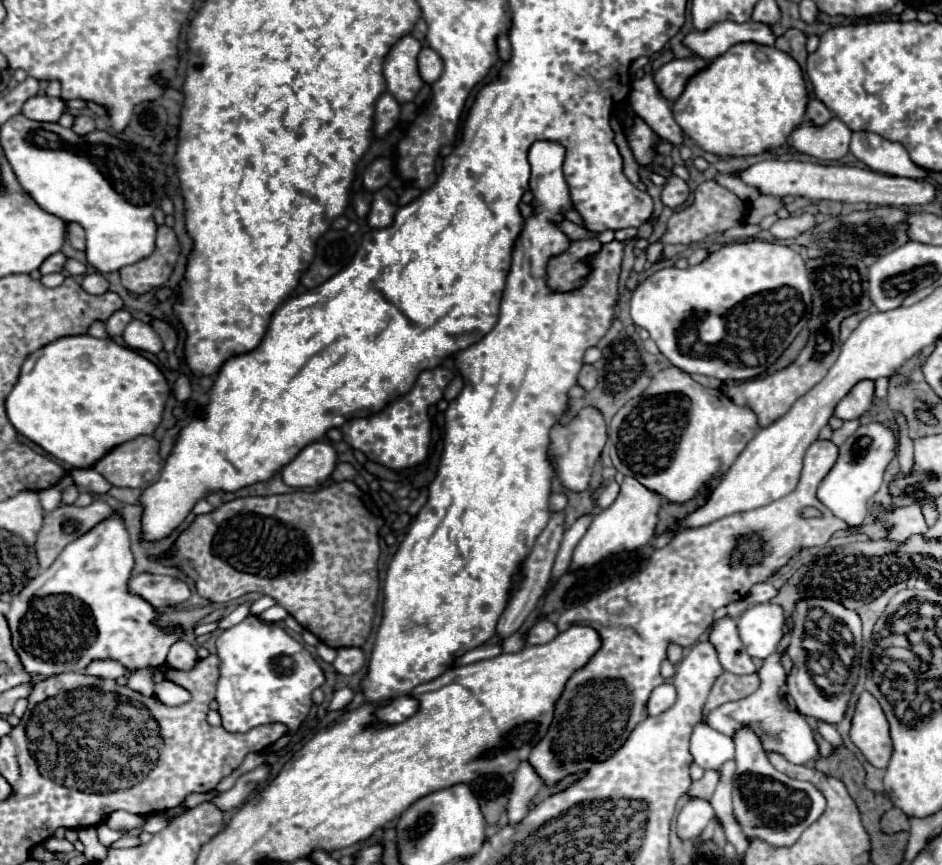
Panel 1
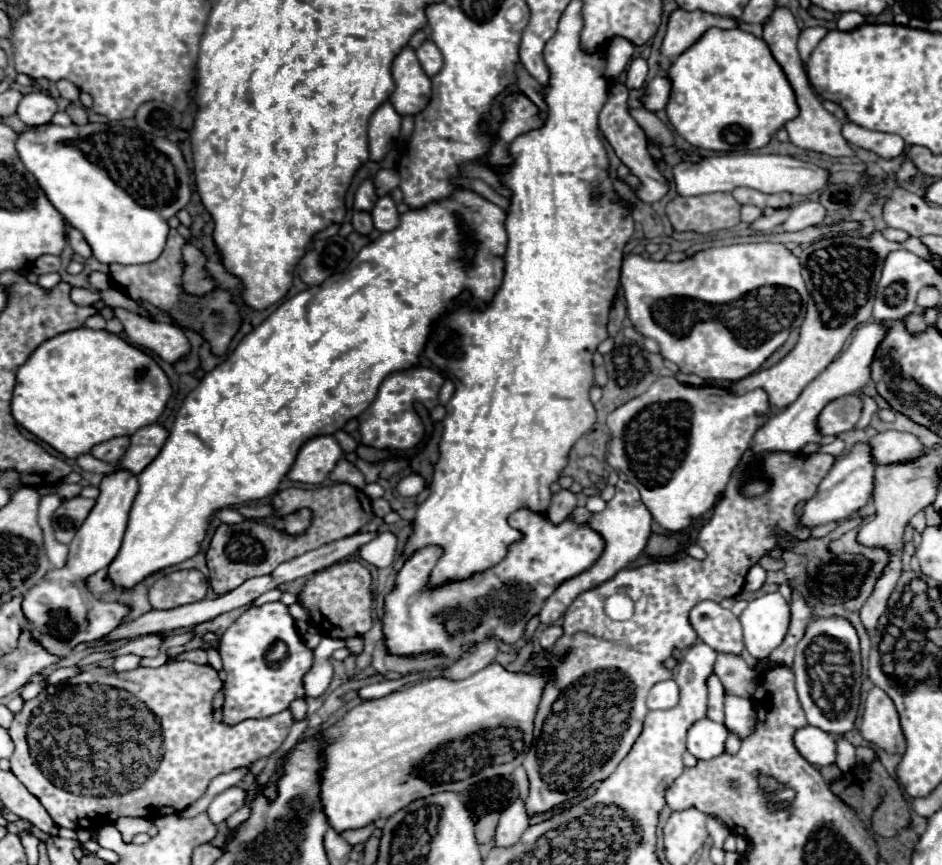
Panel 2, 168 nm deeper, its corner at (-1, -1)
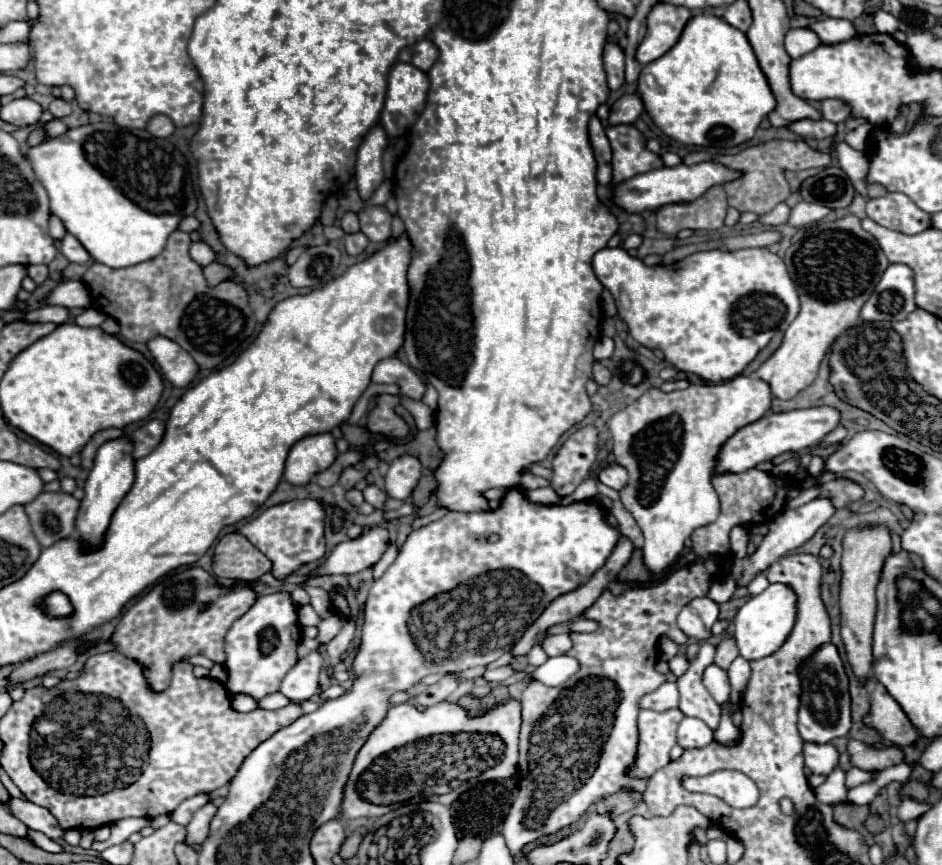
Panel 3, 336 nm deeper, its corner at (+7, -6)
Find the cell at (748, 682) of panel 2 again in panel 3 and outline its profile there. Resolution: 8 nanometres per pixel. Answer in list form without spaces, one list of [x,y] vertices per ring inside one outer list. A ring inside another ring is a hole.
[[[726,637],[718,647],[716,647],[716,657],[714,663],[722,669],[728,669],[728,665],[738,657],[738,647],[734,637]]]

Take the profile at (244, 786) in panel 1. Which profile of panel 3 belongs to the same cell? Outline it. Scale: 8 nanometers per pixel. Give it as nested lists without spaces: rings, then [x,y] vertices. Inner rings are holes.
[[[206,803],[202,809],[194,813],[192,821],[186,825],[186,839],[184,839],[186,845],[200,845],[208,837],[210,821],[214,813],[216,813],[216,805],[212,803]]]

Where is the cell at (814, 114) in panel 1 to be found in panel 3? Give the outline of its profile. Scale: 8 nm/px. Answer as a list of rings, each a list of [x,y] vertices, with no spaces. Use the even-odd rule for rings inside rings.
[[[824,99],[822,101],[822,117],[832,123],[844,123],[850,117],[850,105],[840,99]]]

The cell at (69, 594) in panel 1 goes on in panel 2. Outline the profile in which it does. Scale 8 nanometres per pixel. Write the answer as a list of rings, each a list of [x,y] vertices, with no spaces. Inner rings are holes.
[[[122,470],[104,476],[96,506],[92,508],[82,528],[70,542],[66,564],[62,568],[50,570],[36,586],[32,586],[32,590],[24,594],[22,612],[24,618],[28,620],[28,632],[50,654],[66,658],[78,644],[102,640],[114,630],[116,624],[124,622],[124,618],[130,614],[128,604],[106,602],[94,592],[90,592],[86,588],[86,578],[96,574],[98,570],[106,570],[112,558],[116,558],[116,554],[120,552],[128,524],[128,514],[136,498],[136,492],[138,492],[136,476]]]

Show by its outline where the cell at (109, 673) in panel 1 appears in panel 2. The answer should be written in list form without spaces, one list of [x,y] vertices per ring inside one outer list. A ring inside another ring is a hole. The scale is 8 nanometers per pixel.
[[[126,654],[126,656],[118,656],[118,658],[114,658],[112,668],[114,668],[116,672],[128,672],[128,670],[134,670],[138,664],[140,664],[140,656]]]

